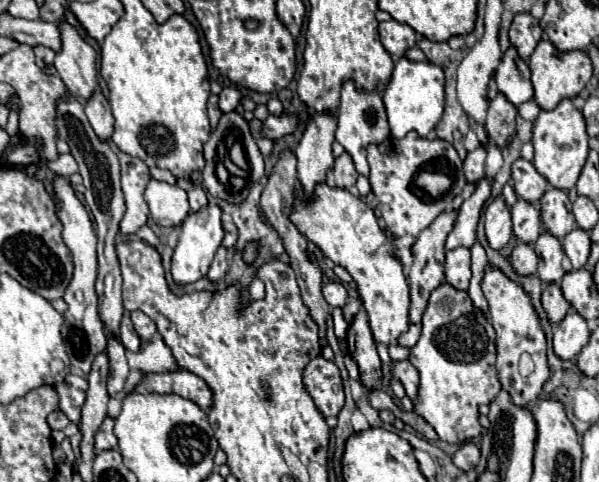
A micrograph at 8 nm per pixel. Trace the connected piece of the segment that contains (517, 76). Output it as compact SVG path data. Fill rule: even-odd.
M510 47L494 75L494 81L498 85L498 91L514 105L522 105L524 101L532 99L532 83L530 83L530 71L528 65L518 57L516 49Z

